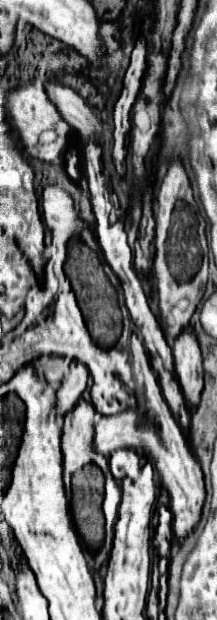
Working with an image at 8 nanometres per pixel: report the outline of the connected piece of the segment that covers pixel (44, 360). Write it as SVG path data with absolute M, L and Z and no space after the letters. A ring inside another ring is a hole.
M57 355L39 357L39 359L33 361L33 365L35 365L37 375L43 377L43 379L45 379L49 385L53 385L53 387L59 387L61 379L65 377L65 369L67 369L65 363L63 363L63 359L57 357Z

